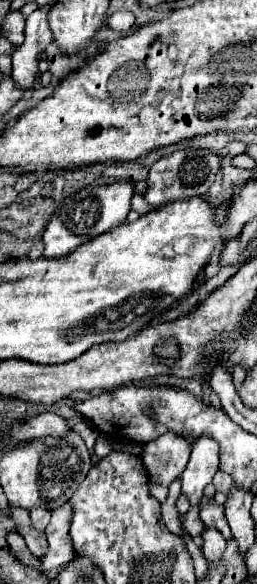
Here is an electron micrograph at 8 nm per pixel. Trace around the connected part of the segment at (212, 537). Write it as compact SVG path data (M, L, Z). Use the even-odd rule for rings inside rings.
M206 528L202 538L204 538L204 548L202 550L204 550L206 560L210 560L210 562L222 560L222 554L226 550L226 540L222 538L222 534L216 528Z

